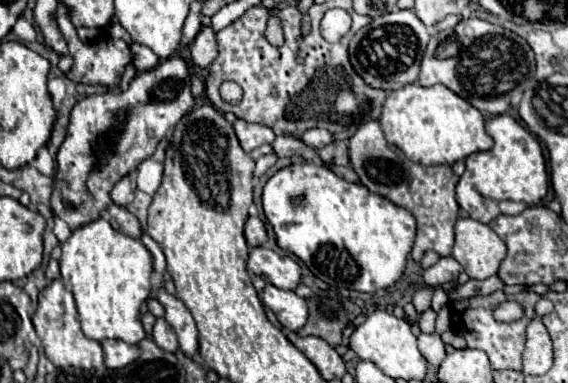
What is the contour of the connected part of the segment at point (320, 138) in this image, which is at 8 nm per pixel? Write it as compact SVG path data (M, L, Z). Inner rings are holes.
M312 128L312 130L304 132L302 140L304 140L308 146L312 146L312 148L316 148L316 150L318 150L318 148L322 148L322 146L330 144L330 142L334 140L334 136L332 136L332 132L328 132L328 130L322 130L322 128Z

